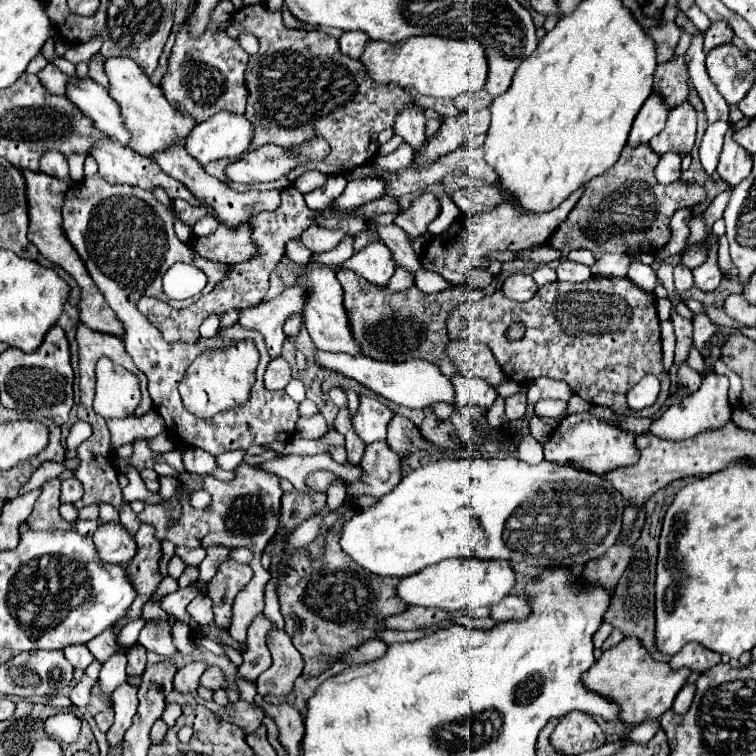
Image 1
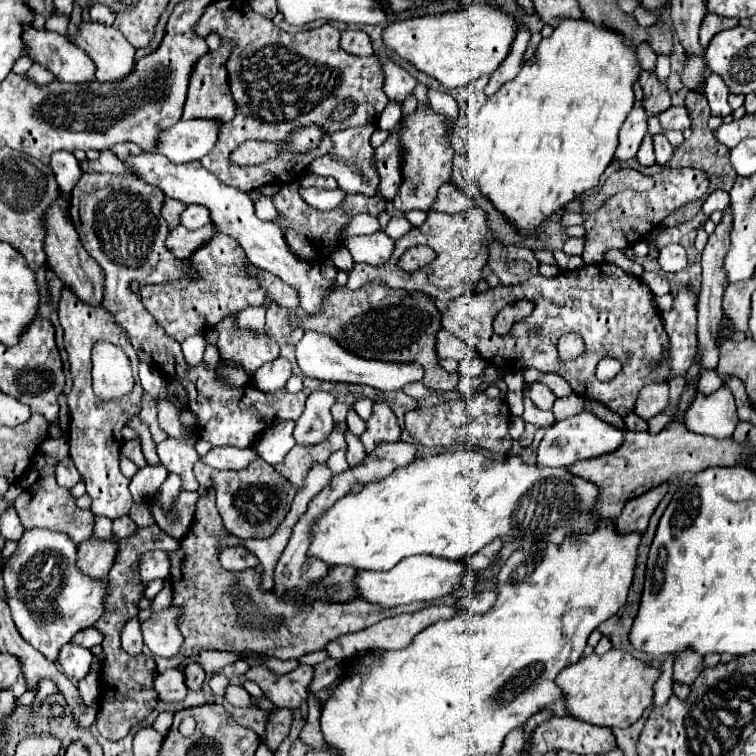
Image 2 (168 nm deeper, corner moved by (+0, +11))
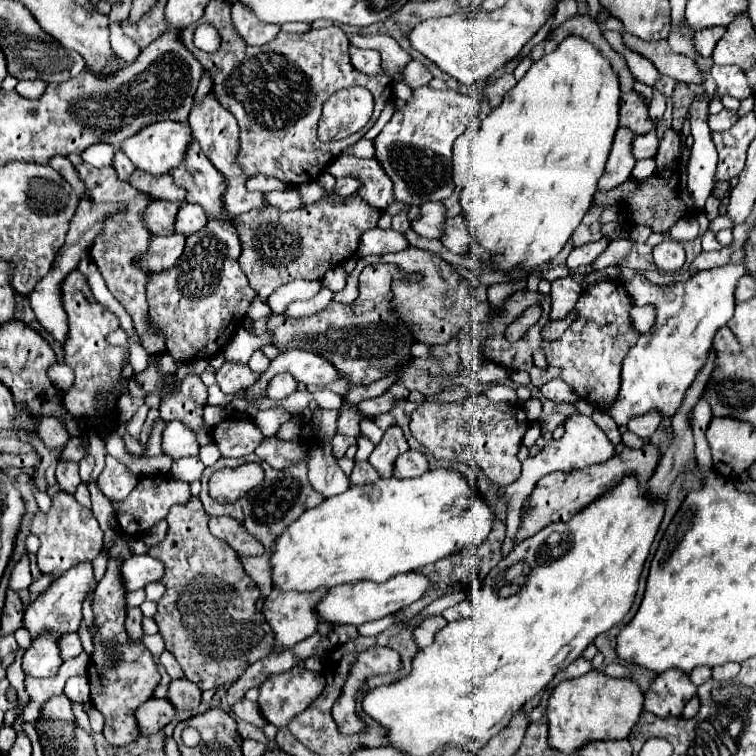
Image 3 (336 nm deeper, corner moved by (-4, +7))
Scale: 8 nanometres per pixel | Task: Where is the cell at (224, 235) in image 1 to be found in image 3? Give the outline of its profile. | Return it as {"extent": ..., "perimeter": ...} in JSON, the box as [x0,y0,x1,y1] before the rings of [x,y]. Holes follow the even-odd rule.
{"extent":[139,235,185,273],"perimeter":[[[185,235],[171,237],[151,237],[151,245],[143,257],[139,257],[139,269],[147,269],[147,273],[159,273],[161,269],[169,269],[181,257],[185,247]]]}

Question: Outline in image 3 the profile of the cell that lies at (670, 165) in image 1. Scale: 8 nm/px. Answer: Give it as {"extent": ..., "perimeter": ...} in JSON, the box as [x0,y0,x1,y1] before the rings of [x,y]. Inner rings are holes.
{"extent":[633,131,659,161],"perimeter":[[[655,131],[645,133],[645,135],[637,135],[635,141],[633,141],[633,157],[637,161],[647,159],[647,157],[655,157],[657,149],[659,149],[659,143],[657,143]]]}

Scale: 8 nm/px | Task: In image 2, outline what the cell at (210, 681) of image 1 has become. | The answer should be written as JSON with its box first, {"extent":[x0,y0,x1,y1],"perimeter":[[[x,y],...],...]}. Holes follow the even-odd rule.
{"extent":[185,663,207,689],"perimeter":[[[189,663],[185,669],[185,683],[189,689],[201,689],[203,681],[207,677],[207,671],[199,663]]]}

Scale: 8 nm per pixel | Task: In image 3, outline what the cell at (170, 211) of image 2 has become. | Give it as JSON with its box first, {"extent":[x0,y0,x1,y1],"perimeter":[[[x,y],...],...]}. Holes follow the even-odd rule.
{"extent":[145,201,181,235],"perimeter":[[[151,201],[151,205],[147,205],[145,209],[145,225],[153,235],[173,235],[173,223],[177,217],[181,203],[173,203],[173,201]]]}

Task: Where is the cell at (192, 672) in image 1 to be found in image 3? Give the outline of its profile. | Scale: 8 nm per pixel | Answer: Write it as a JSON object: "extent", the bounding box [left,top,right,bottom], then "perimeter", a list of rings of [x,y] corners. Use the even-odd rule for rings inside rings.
{"extent":[135,699,175,735],"perimeter":[[[149,699],[137,711],[135,719],[139,721],[139,735],[155,735],[175,717],[175,707],[167,699]]]}

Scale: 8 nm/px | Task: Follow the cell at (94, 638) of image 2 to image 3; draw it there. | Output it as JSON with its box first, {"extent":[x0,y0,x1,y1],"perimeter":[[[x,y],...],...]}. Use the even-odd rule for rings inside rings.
{"extent":[59,633,83,659],"perimeter":[[[65,633],[65,635],[59,639],[59,651],[61,651],[61,657],[63,657],[63,659],[77,657],[77,655],[83,651],[81,641],[79,641],[79,635],[77,635],[77,633]]]}

